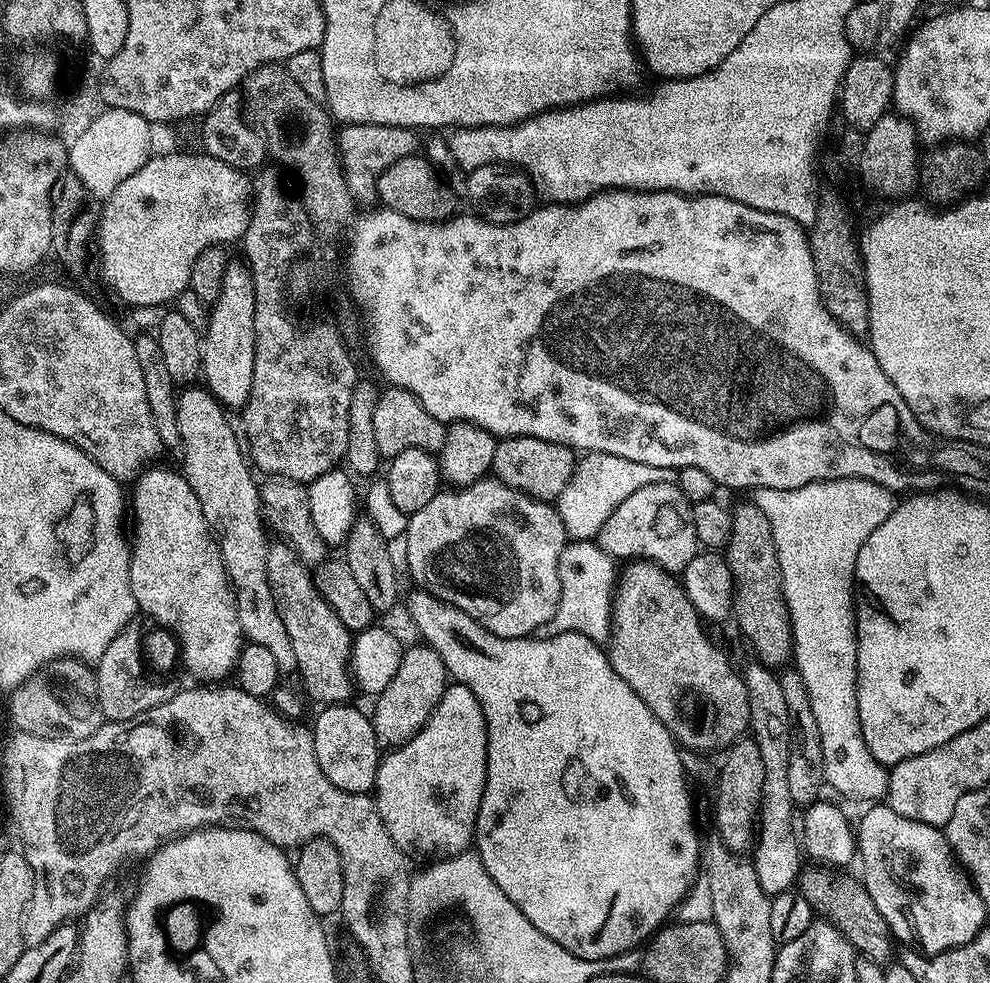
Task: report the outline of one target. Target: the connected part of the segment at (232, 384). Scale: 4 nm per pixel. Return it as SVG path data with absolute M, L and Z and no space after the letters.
M240 258L229 259L222 274L220 293L206 316L206 327L202 332L202 376L208 391L225 409L243 409L248 400L252 374L254 372L254 282L247 263Z

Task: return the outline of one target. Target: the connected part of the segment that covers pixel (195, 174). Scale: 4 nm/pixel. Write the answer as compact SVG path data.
M179 150L165 156L152 156L142 166L141 169L135 170L134 174L126 178L110 196L103 201L102 211L100 213L100 226L98 229L98 248L100 244L100 258L104 262L104 276L112 283L112 288L125 300L126 303L132 304L133 309L140 307L154 307L156 305L171 305L173 301L185 289L190 282L190 270L194 266L194 258L202 254L211 246L228 246L231 240L239 241L244 235L246 227L246 216L251 215L252 205L246 202L244 204L244 176L241 169L230 166L226 162L218 162L218 158L205 154L203 151L185 152Z

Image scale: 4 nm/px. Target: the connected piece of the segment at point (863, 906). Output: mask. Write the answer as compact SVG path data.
M828 866L812 867L816 868L805 867L799 873L798 890L806 898L806 902L810 902L813 913L838 929L857 953L872 961L887 963L891 959L889 956L893 944L891 929L878 912L863 883L857 877L854 879L846 874L838 874L836 872L839 871Z

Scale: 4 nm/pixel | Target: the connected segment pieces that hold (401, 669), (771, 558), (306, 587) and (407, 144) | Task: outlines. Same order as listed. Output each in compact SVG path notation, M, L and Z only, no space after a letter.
M405 647L404 657L394 673L394 679L375 697L376 705L370 711L376 743L381 749L401 748L406 741L420 733L420 728L428 721L432 711L438 706L450 677L442 658L433 648Z
M755 505L746 506L732 512L732 533L726 549L736 591L732 596L732 616L741 634L752 643L757 656L755 659L767 669L780 670L787 660L789 663L793 659L792 619L788 604L784 601L784 587L770 522L766 522L766 514L762 514L762 510L755 508Z
M287 542L269 543L266 554L266 574L270 590L284 617L286 634L290 634L290 646L294 646L296 672L304 688L321 705L343 704L351 701L354 693L354 677L350 671L353 633L342 626L342 618L318 594L312 580L309 565L300 563L296 551Z
M349 124L338 132L338 149L343 164L344 176L349 190L357 201L376 200L376 179L402 158L413 155L420 144L415 131L402 126L386 126L385 124Z

